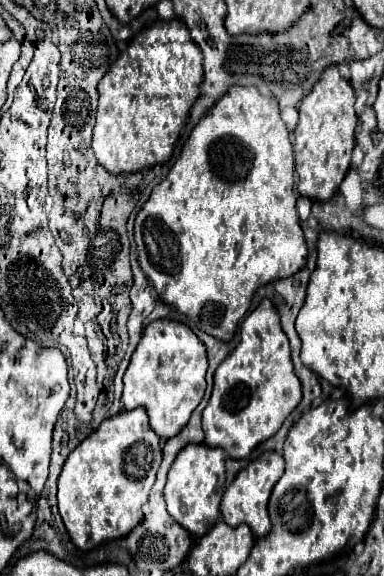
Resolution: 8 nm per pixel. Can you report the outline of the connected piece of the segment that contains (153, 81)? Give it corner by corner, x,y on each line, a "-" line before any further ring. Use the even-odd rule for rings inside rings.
180,19
156,21
150,29
138,33
128,49
112,63
110,71
98,83
98,113
92,135
92,149
98,163
110,173
136,173
154,165
164,165
172,157
174,143
184,127
188,113
198,99
198,83
202,83
202,53
190,39
188,27

